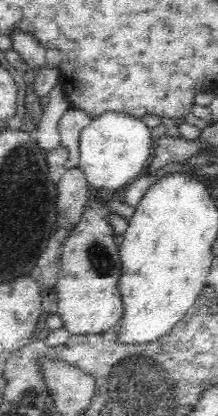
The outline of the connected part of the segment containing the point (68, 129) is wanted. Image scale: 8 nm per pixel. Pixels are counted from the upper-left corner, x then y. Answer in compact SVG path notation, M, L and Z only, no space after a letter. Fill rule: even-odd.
M71 107L59 119L57 131L60 133L60 143L67 147L68 151L67 161L62 165L65 171L71 171L71 169L78 167L81 130L87 127L91 120L84 111Z

